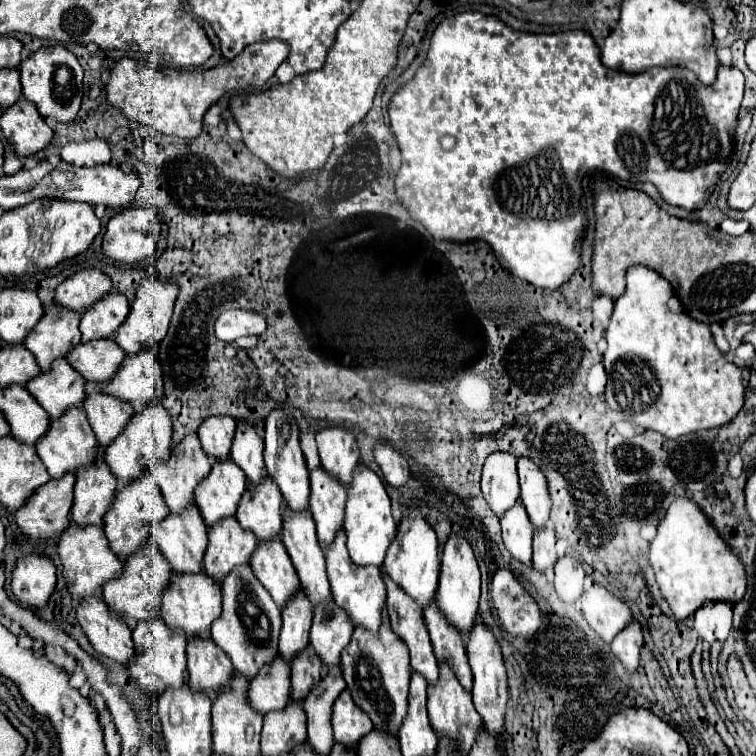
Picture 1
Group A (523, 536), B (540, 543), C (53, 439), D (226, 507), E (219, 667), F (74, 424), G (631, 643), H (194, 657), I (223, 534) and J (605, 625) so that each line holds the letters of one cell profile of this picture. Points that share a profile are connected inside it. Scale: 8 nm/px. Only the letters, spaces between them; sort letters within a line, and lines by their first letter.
A
B
C F
D
E H
G
I
J

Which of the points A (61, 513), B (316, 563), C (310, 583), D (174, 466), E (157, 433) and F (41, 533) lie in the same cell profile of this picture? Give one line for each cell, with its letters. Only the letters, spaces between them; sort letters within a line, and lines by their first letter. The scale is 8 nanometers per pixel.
A F
B C
D
E

